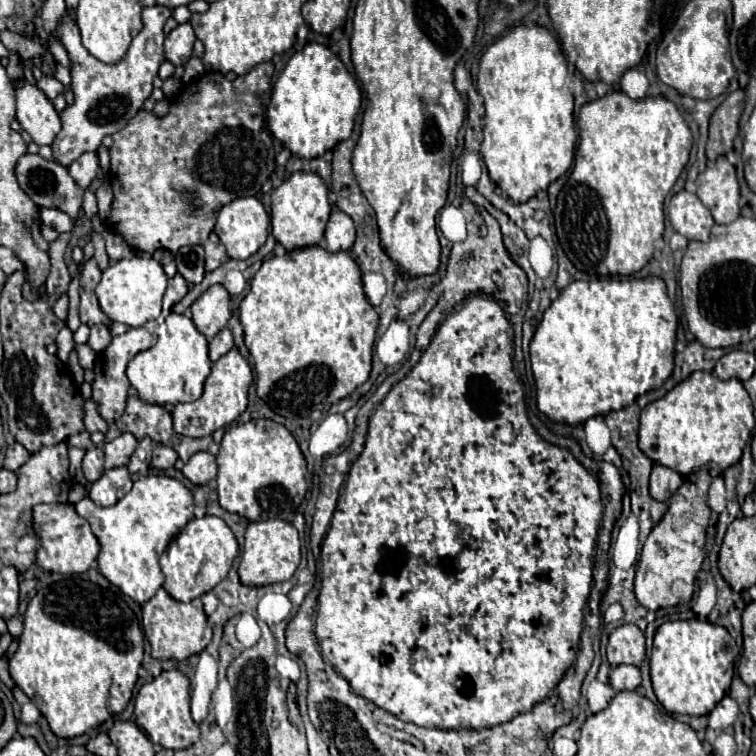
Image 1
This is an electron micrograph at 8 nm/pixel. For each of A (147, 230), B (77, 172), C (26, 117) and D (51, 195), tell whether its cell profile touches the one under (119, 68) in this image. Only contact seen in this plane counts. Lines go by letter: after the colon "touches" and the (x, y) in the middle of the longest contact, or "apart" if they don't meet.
A: touches (128, 121)
B: touches (81, 155)
C: touches (59, 130)
D: touches (61, 164)

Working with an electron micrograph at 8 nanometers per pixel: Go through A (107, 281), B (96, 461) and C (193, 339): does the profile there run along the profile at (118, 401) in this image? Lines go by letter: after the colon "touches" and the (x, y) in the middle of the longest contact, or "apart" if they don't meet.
A: touches (139, 326)
B: apart
C: touches (137, 353)

